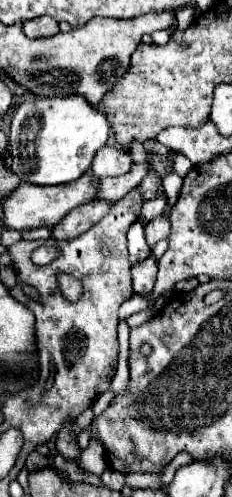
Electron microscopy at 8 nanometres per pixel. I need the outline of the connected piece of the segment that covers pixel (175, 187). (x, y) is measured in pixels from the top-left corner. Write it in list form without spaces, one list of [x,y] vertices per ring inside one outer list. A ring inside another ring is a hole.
[[[173,171],[162,179],[162,185],[164,187],[166,196],[168,197],[168,204],[164,209],[162,216],[169,218],[172,207],[179,198],[183,185],[183,178]]]

